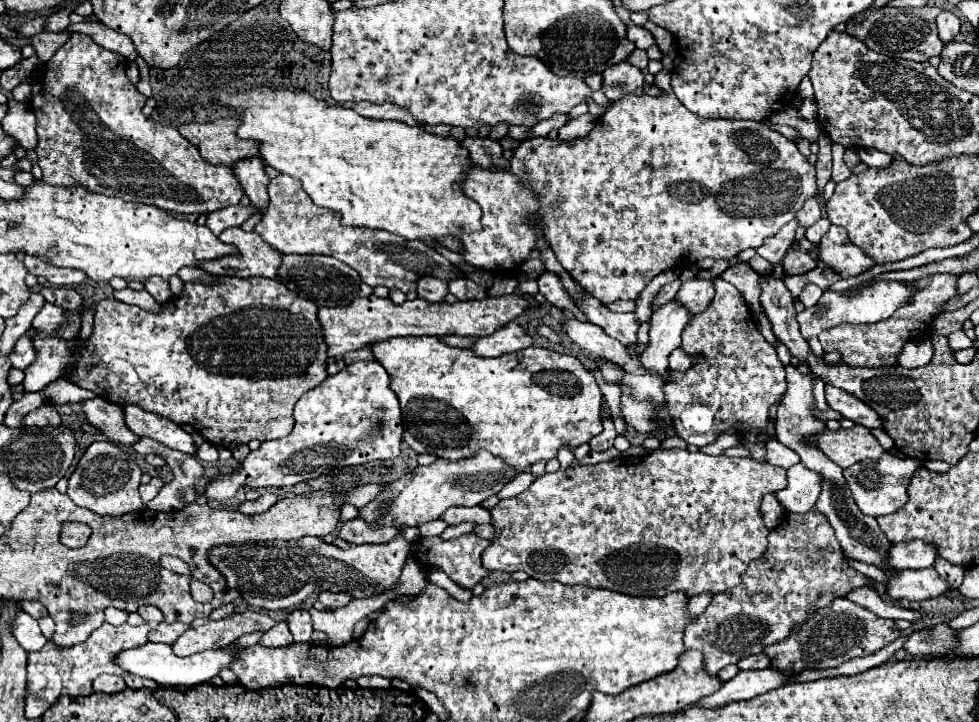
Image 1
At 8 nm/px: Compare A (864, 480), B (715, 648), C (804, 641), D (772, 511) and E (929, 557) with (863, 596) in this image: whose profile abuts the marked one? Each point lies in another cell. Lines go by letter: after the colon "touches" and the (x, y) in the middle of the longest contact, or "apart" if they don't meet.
A: apart
B: touches (860, 587)
C: touches (869, 609)
D: apart
E: apart

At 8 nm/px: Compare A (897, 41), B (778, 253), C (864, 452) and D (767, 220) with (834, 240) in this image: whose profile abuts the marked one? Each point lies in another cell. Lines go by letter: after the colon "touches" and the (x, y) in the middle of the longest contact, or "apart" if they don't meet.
A: apart
B: apart
C: apart
D: apart

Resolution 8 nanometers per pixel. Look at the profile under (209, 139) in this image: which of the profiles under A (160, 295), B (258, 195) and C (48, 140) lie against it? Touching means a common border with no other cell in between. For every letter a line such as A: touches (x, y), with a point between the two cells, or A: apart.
A: apart
B: touches (243, 158)
C: touches (199, 150)

